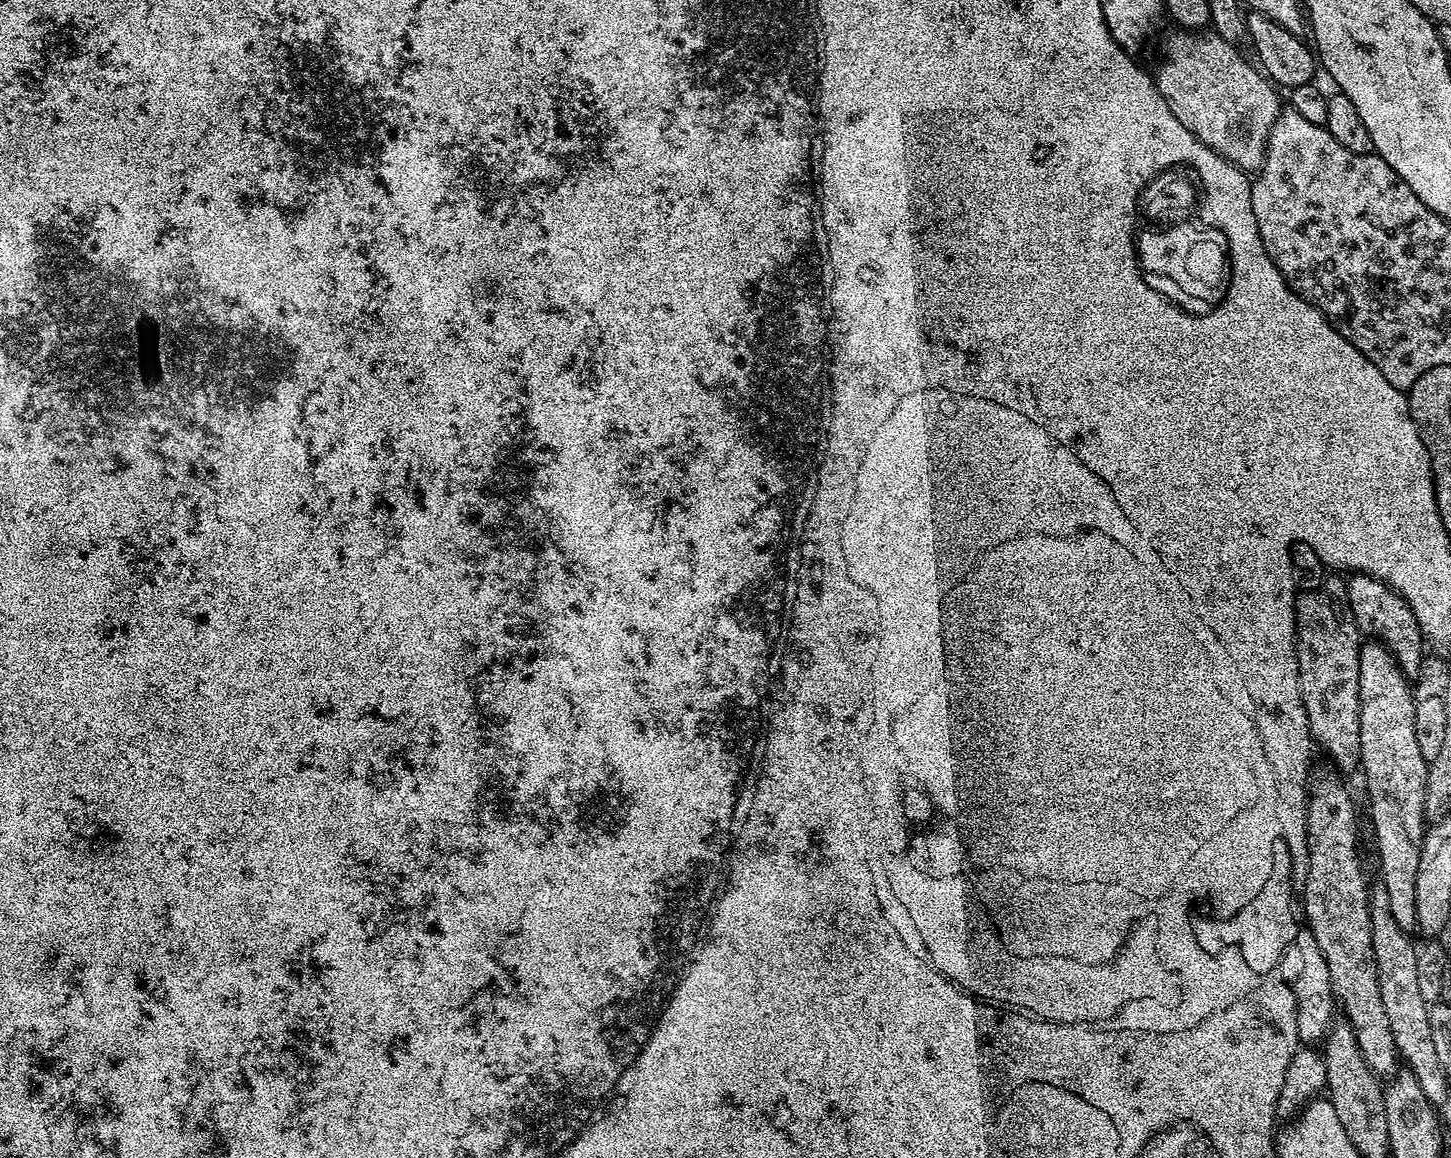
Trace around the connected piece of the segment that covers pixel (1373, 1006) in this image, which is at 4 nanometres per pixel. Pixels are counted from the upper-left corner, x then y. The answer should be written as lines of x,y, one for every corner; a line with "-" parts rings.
1320,772
1311,777
1308,785
1308,813
1304,817
1308,827
1308,869
1302,895
1304,895
1304,916
1308,919
1307,931
1314,934
1326,967
1330,970
1332,995
1336,998
1339,1011
1344,1011
1343,1019
1354,1030
1358,1038
1358,1050
1370,1066
1372,1073
1381,1078
1391,1078
1398,1072
1398,1053
1392,1031
1382,1006
1382,994
1378,990
1376,964
1372,961
1370,942
1370,910
1368,909
1369,881
1364,881
1364,868
1360,865
1360,848
1356,845
1356,808
1348,797
1348,788
1343,784
1341,773

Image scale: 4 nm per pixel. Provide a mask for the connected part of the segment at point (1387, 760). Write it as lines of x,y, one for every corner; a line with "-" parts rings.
1364,642
1360,646
1360,657
1358,658
1358,702
1360,703
1360,763
1359,767
1364,768
1364,780
1368,783
1368,812
1372,815
1372,832
1376,835
1376,856
1380,859
1380,872
1378,879
1382,886
1386,886
1386,895
1390,898
1390,914
1398,921
1398,926
1405,930
1416,928
1416,915
1414,914
1414,882
1418,879
1418,858
1422,858
1422,842
1426,831
1426,817
1424,807
1426,806
1426,782
1428,781
1428,763
1422,758
1422,753
1416,740
1414,731
1414,710
1416,709
1417,697
1412,696
1412,688
1409,677
1396,664
1392,651
1379,642

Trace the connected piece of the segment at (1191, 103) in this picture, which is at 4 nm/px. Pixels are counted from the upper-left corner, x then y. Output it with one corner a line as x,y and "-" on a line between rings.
1176,30
1164,44
1164,61
1154,71
1154,83
1162,98
1166,98
1166,106
1170,106
1174,118
1178,118
1178,122
1182,122
1182,126
1186,126
1186,130
1190,130
1194,138
1217,152
1223,160
1230,161
1235,168
1255,174
1264,164
1270,126
1274,126
1278,118
1282,96
1279,96
1281,93
1277,85
1240,52
1243,51
1237,45
1226,42
1226,38
1222,38
1214,30

